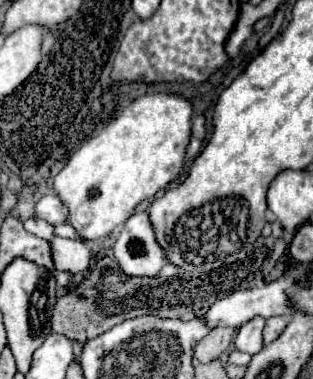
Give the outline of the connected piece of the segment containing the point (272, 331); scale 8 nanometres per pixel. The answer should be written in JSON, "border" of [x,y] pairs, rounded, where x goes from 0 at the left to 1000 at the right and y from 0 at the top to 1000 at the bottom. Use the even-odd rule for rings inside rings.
{"border":[[[866,836],[866,842],[853,842],[847,868],[840,868],[840,900],[847,905],[879,900],[904,879],[911,863],[917,863],[917,847],[904,836]]]}

